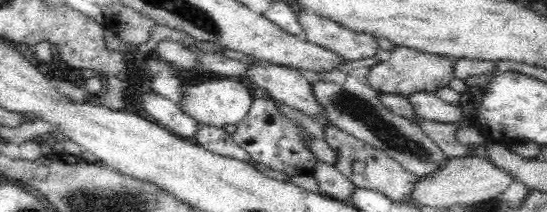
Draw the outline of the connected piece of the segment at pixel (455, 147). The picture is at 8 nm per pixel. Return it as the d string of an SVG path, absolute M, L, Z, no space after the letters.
M413 120L418 126L434 141L447 158L452 160L454 157L466 158L466 156L474 155L474 150L463 145L455 137L457 124L455 123L438 123L430 120Z

